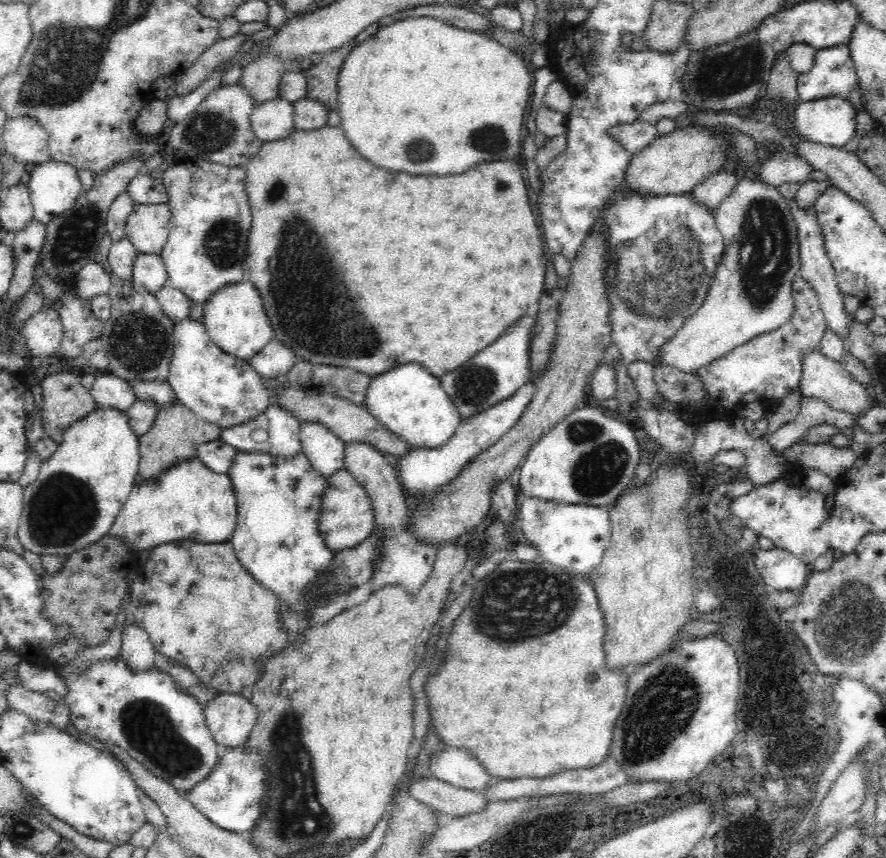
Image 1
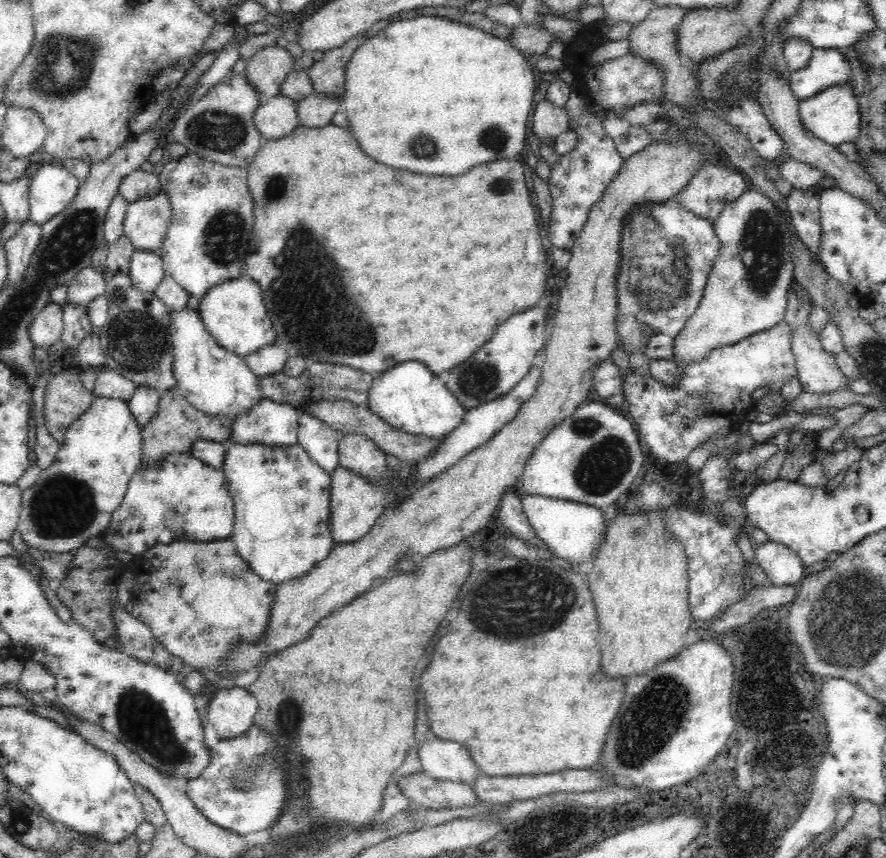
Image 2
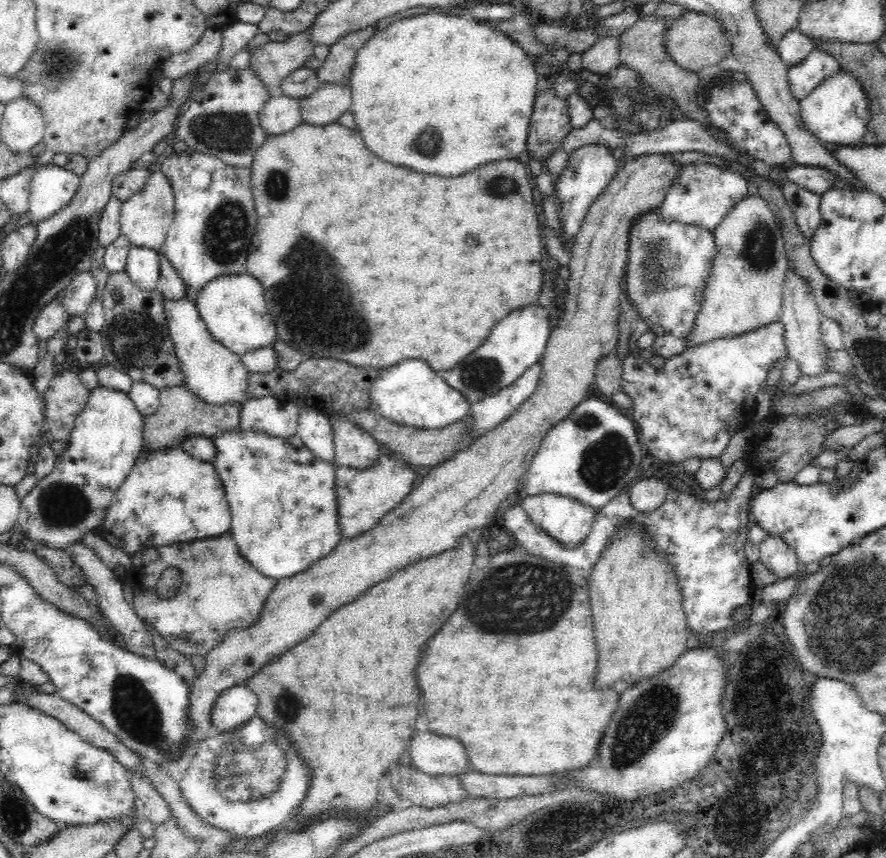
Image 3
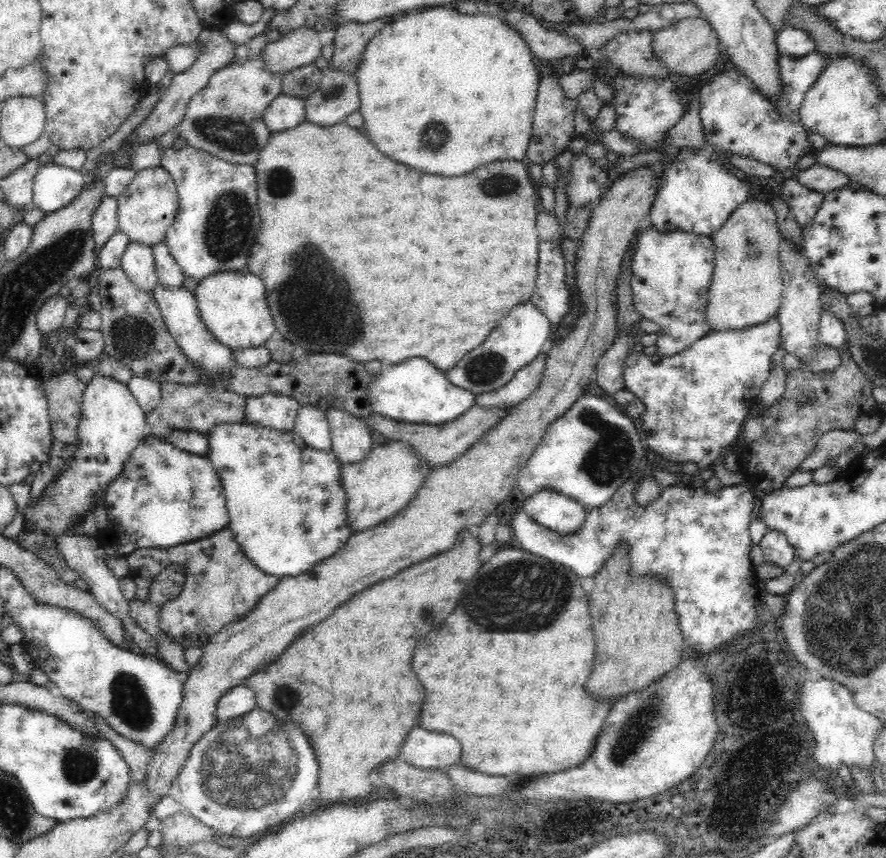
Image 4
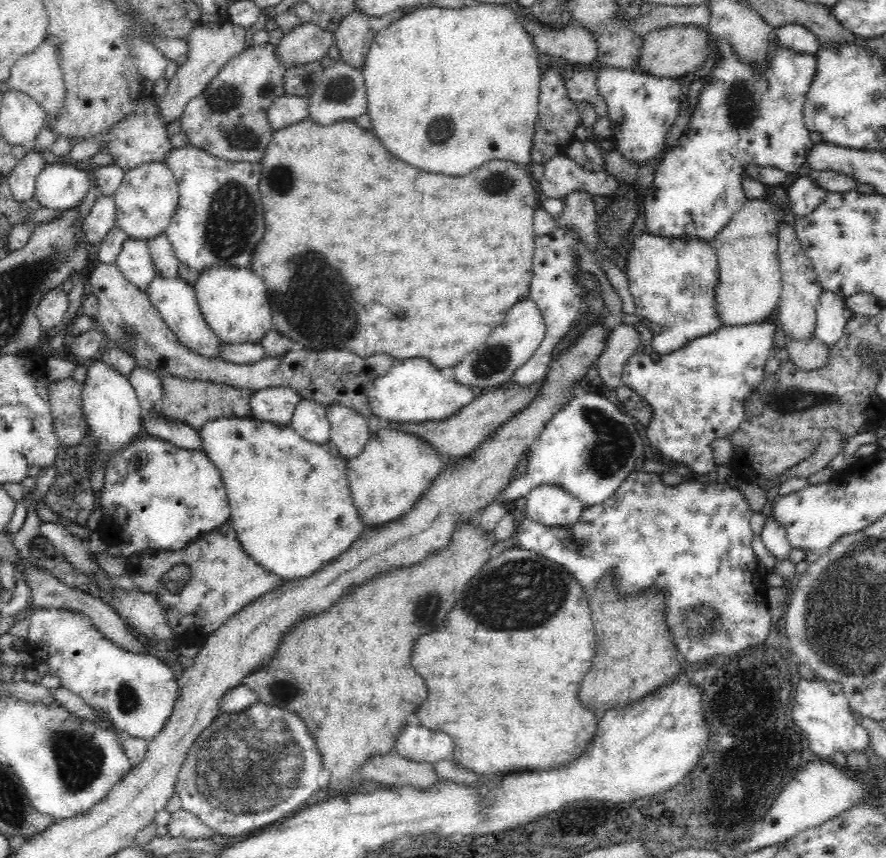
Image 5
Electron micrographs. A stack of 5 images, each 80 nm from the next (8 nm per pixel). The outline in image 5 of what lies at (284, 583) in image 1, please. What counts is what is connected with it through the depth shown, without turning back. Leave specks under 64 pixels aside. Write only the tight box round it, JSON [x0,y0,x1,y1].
[200,418,369,579]

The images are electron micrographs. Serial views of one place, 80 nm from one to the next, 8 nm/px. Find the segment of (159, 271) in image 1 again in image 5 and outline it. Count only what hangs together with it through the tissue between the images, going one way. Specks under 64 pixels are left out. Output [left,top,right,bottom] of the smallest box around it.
[115,240,157,292]

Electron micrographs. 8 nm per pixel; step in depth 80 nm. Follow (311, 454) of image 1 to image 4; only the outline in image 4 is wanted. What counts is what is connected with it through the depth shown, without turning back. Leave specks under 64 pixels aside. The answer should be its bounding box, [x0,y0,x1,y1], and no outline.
[294,405,333,453]

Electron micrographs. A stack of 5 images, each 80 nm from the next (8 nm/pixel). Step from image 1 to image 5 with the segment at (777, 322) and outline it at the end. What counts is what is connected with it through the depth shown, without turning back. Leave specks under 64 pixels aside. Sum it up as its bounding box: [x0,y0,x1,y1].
[708,199,782,326]

